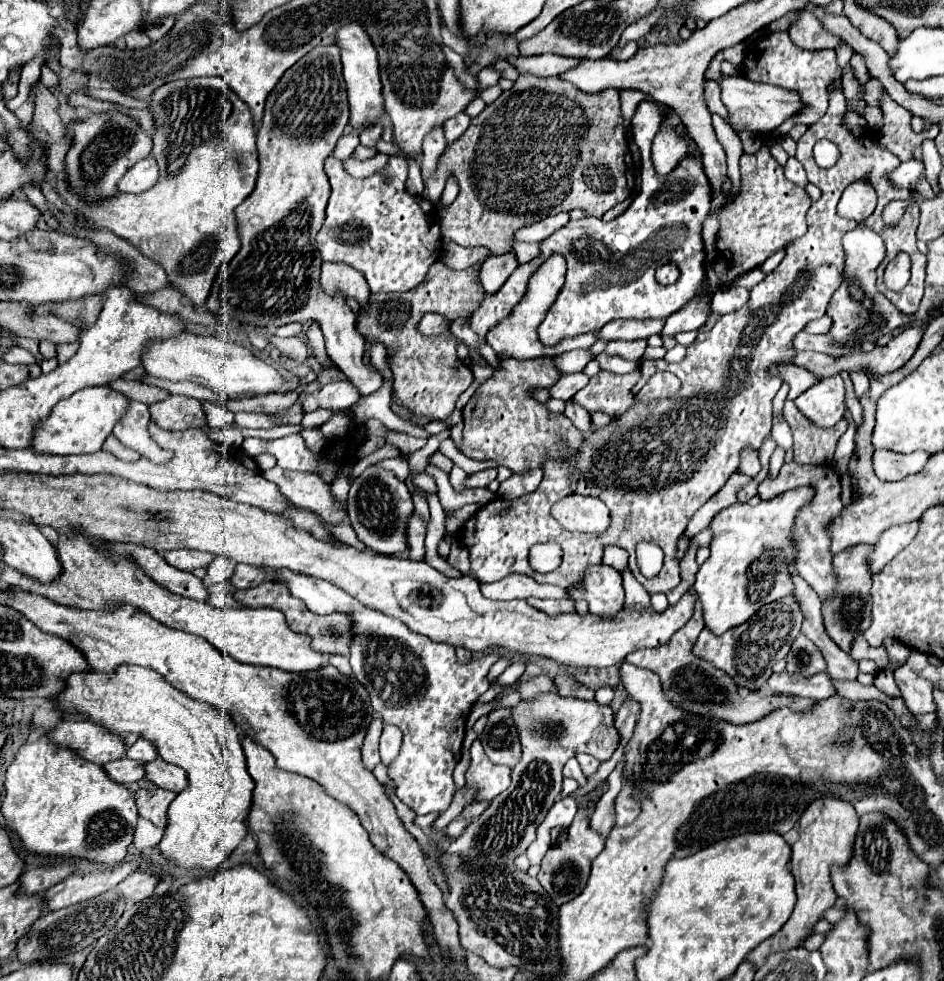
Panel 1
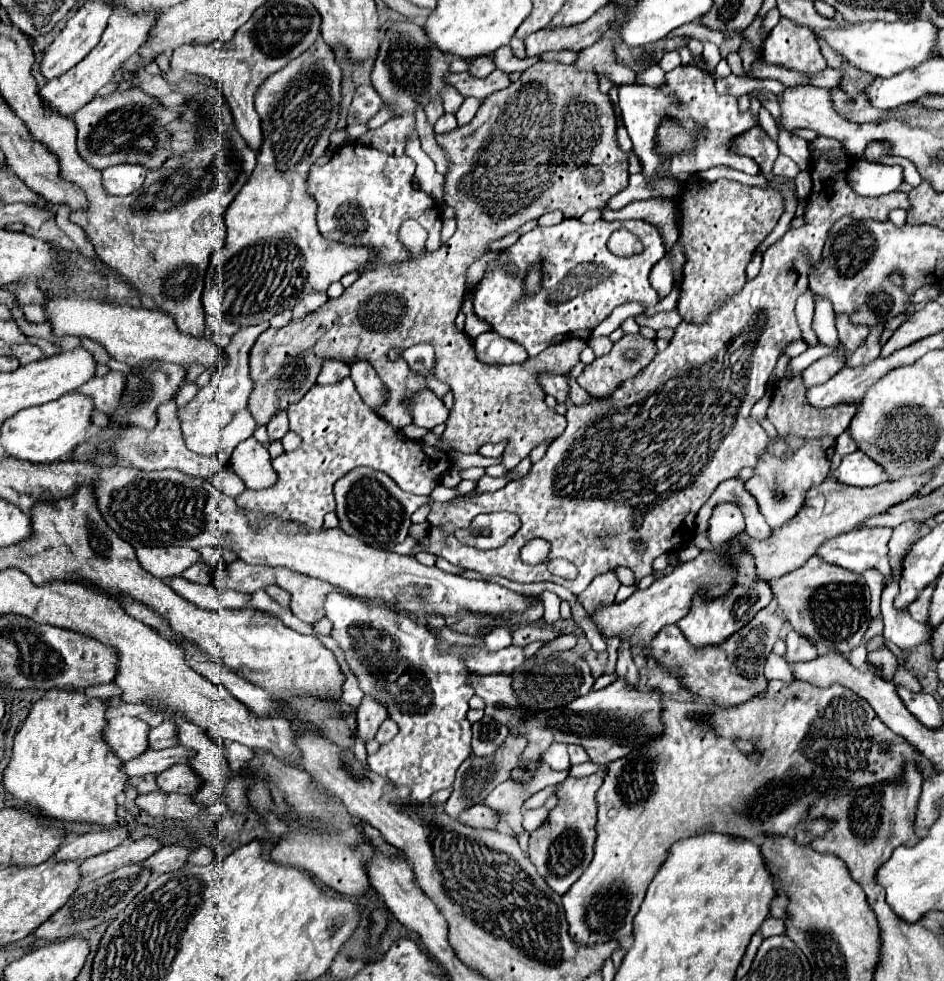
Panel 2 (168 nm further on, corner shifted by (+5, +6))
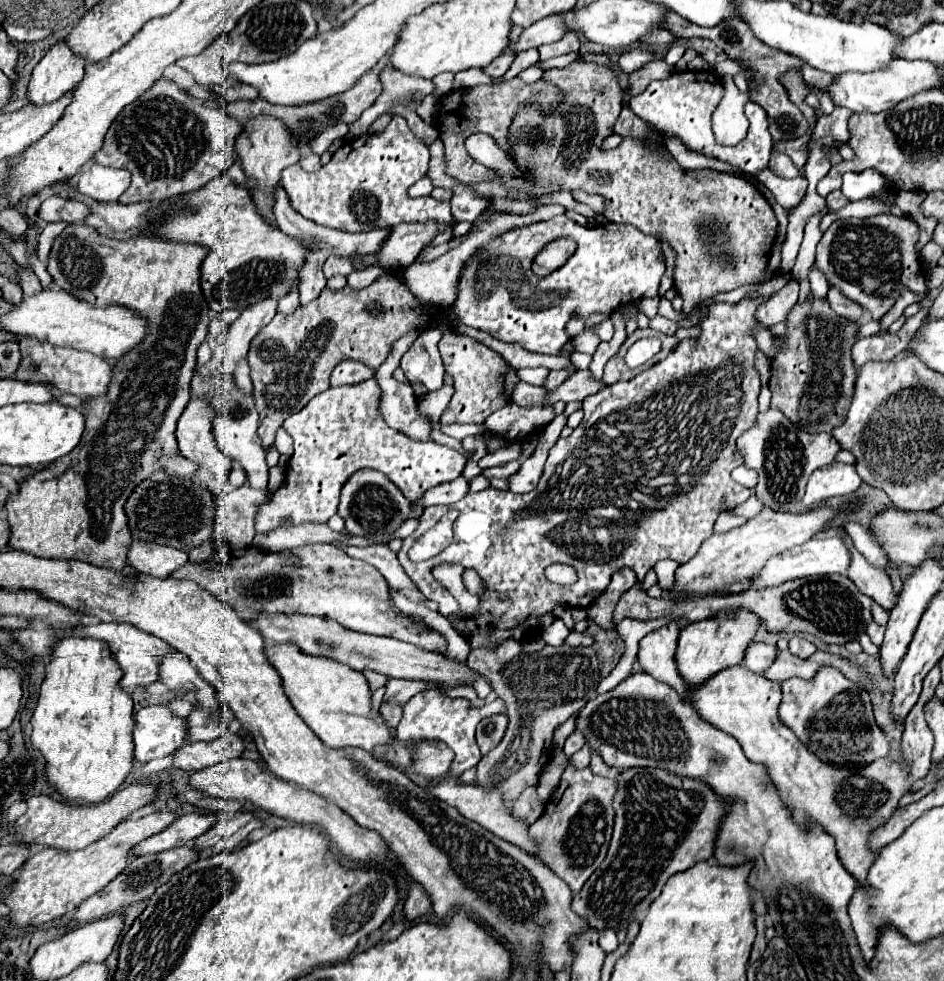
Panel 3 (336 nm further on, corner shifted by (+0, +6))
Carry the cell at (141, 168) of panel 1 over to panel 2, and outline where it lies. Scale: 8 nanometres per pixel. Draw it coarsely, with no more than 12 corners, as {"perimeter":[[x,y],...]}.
{"perimeter":[[121,163],[103,171],[111,195],[129,195],[145,181],[143,165]]}

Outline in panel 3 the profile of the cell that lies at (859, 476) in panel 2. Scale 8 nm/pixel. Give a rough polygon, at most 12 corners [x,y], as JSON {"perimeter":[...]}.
{"perimeter":[[834,461],[810,475],[800,505],[854,493],[862,479],[854,465]]}

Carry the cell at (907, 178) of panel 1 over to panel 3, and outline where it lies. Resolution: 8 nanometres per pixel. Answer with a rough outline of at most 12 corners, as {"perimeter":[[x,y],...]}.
{"perimeter":[[878,171],[844,173],[840,191],[848,201],[890,193]]}

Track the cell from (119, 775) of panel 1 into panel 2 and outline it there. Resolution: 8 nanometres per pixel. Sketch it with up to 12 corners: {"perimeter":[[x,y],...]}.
{"perimeter":[[183,747],[161,751],[147,749],[141,757],[125,761],[121,769],[129,777],[161,773],[185,763]]}

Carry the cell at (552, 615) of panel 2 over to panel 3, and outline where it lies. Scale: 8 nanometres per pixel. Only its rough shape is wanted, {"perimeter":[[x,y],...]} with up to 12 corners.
{"perimeter":[[562,619],[542,633],[546,645],[564,645],[570,629]]}

